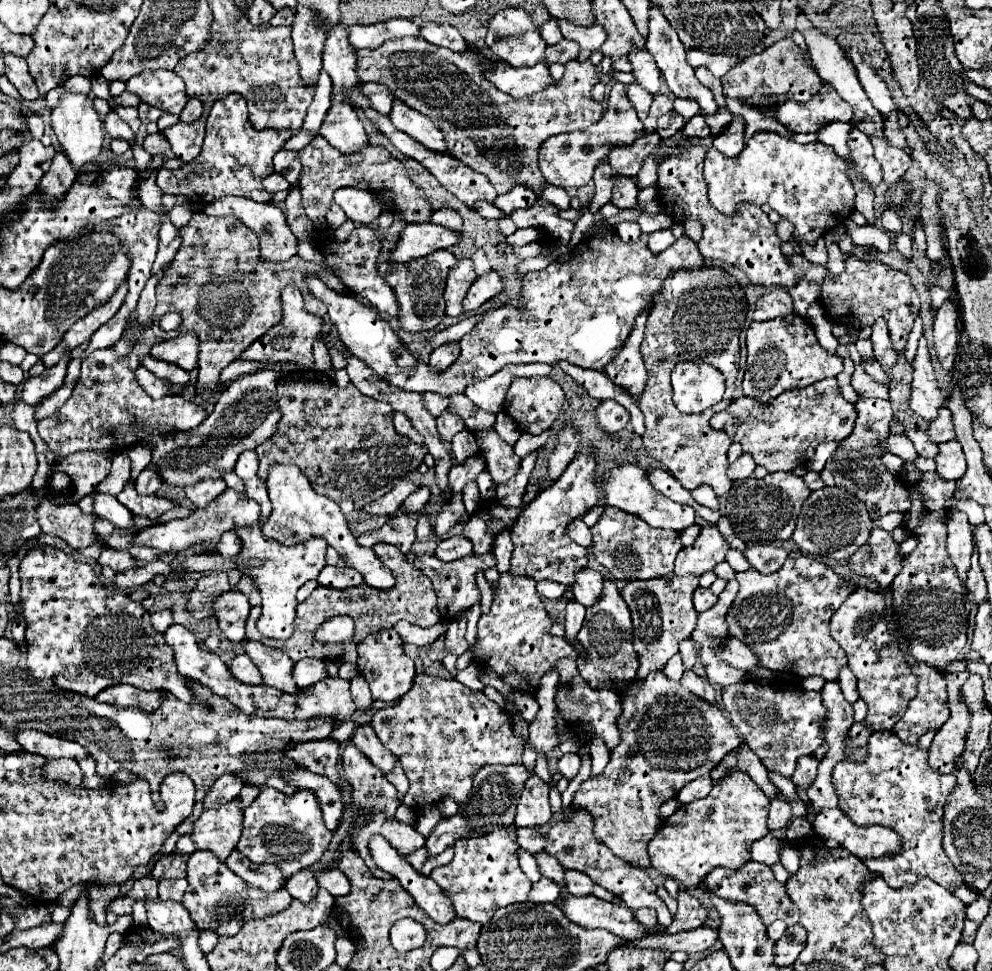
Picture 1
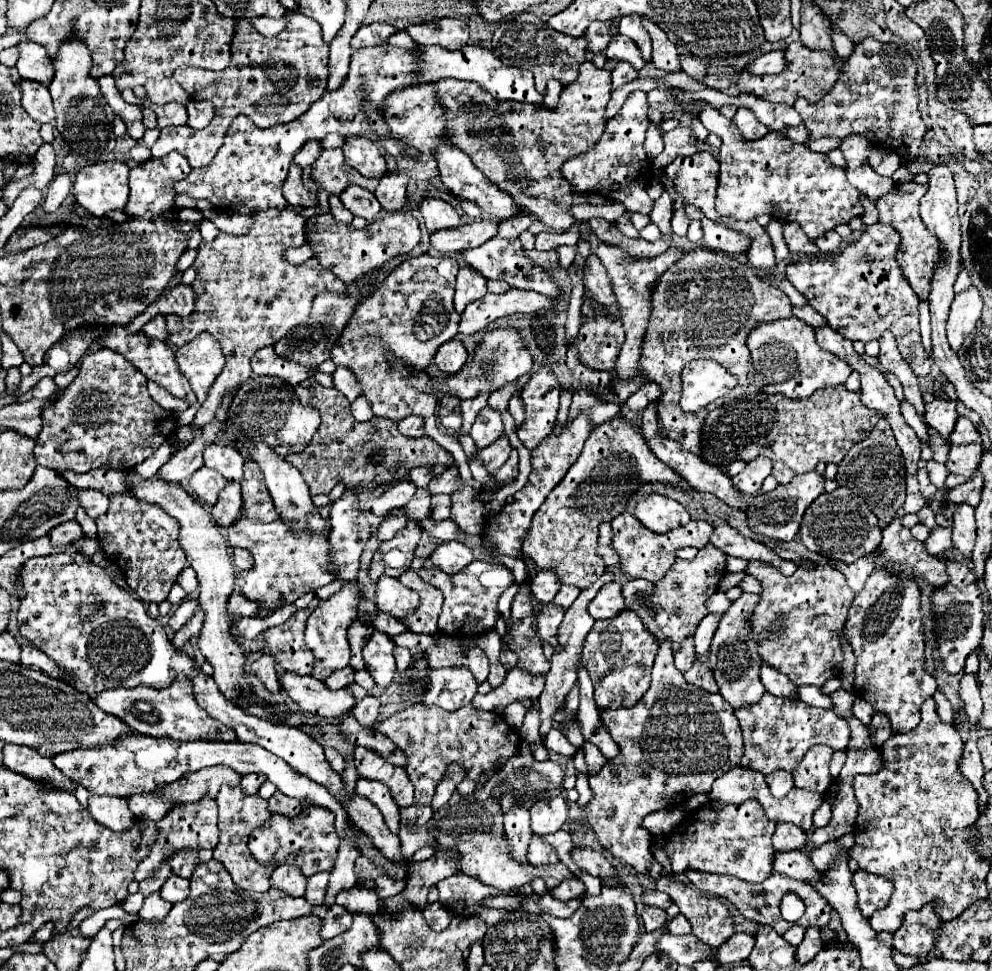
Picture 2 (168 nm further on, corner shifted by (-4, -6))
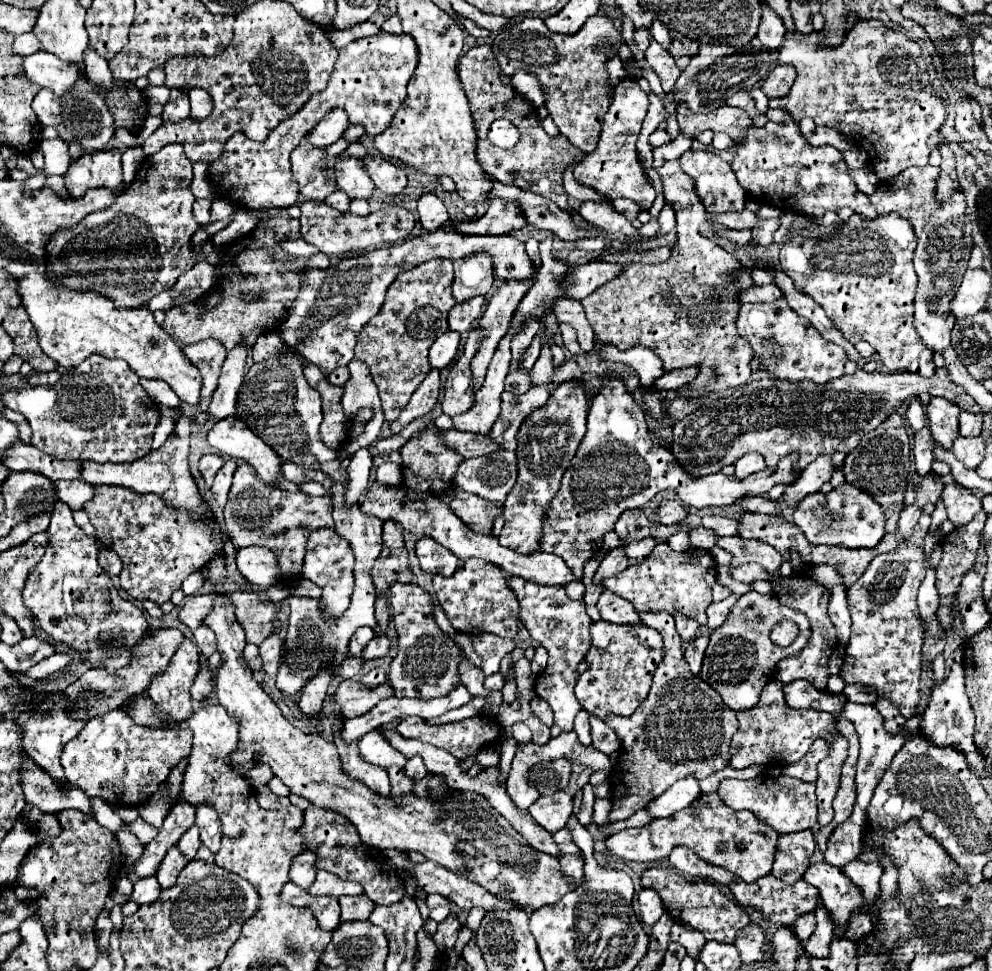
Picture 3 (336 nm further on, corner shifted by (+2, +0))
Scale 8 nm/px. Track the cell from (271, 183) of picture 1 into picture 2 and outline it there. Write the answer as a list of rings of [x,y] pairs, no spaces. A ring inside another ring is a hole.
[[[291,164],[287,180],[283,182],[283,196],[291,206],[313,206],[317,204],[317,196],[309,194],[301,182],[301,168]]]

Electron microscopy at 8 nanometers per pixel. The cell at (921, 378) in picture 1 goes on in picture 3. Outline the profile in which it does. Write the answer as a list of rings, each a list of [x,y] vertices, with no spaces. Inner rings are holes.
[[[931,398],[925,406],[925,416],[937,444],[951,450],[953,440],[959,436],[959,406],[945,398]]]

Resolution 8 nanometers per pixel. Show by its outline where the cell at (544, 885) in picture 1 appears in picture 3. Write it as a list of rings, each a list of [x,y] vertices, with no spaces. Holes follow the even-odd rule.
[[[559,856],[561,862],[561,872],[565,876],[571,876],[575,880],[583,878],[583,858],[581,856]]]

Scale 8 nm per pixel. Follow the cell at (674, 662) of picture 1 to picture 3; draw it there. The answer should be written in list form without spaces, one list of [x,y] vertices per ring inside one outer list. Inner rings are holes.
[[[675,612],[675,622],[677,622],[677,632],[683,640],[691,640],[697,636],[697,630],[699,630],[699,624],[693,620],[693,618],[687,618],[685,614],[681,612]]]

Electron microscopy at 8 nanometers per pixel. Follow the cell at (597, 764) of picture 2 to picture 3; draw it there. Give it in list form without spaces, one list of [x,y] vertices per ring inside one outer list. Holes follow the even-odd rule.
[[[581,710],[577,714],[577,718],[575,718],[575,732],[577,732],[577,736],[579,736],[579,740],[583,744],[591,744],[591,724],[589,724],[589,718],[591,718],[591,714],[585,712],[585,710]]]

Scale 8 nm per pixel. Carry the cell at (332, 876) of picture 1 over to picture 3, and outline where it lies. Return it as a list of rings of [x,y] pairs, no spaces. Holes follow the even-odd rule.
[[[341,896],[341,922],[353,922],[353,920],[369,920],[369,914],[373,912],[375,904],[365,896]]]

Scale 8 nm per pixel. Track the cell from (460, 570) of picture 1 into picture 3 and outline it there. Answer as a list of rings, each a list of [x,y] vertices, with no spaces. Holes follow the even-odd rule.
[[[469,558],[451,578],[433,576],[435,596],[447,614],[453,628],[461,634],[491,632],[501,638],[515,638],[519,632],[519,604],[509,592],[507,576],[495,564],[479,558]]]

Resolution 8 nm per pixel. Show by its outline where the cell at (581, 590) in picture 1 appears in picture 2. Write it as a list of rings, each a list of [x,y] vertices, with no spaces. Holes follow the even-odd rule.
[[[607,582],[599,590],[599,594],[591,600],[587,610],[597,620],[597,618],[613,618],[623,608],[625,608],[625,604],[623,604],[623,596],[621,596],[621,584]]]

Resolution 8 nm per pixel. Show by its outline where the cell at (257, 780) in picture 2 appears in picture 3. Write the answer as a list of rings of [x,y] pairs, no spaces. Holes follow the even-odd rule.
[[[261,764],[261,766],[251,768],[251,770],[245,774],[245,778],[249,780],[251,786],[263,786],[263,784],[267,784],[267,782],[273,778],[273,772],[271,772],[271,768],[269,768],[267,764]]]

